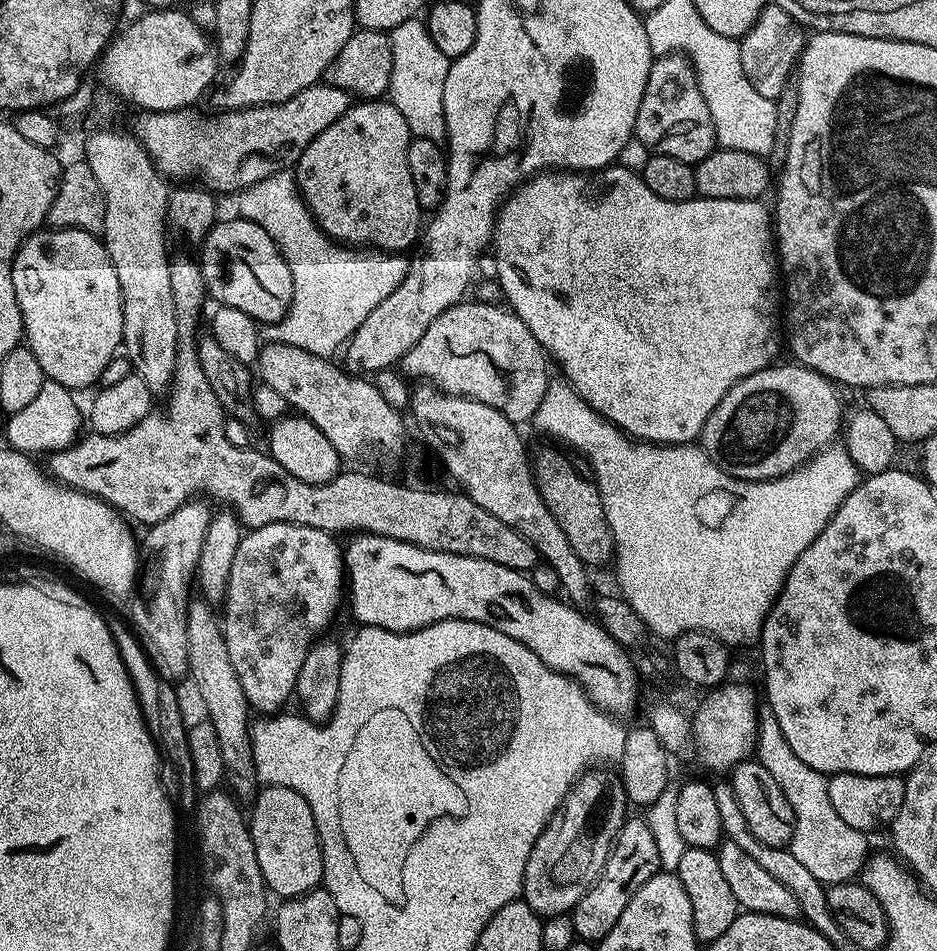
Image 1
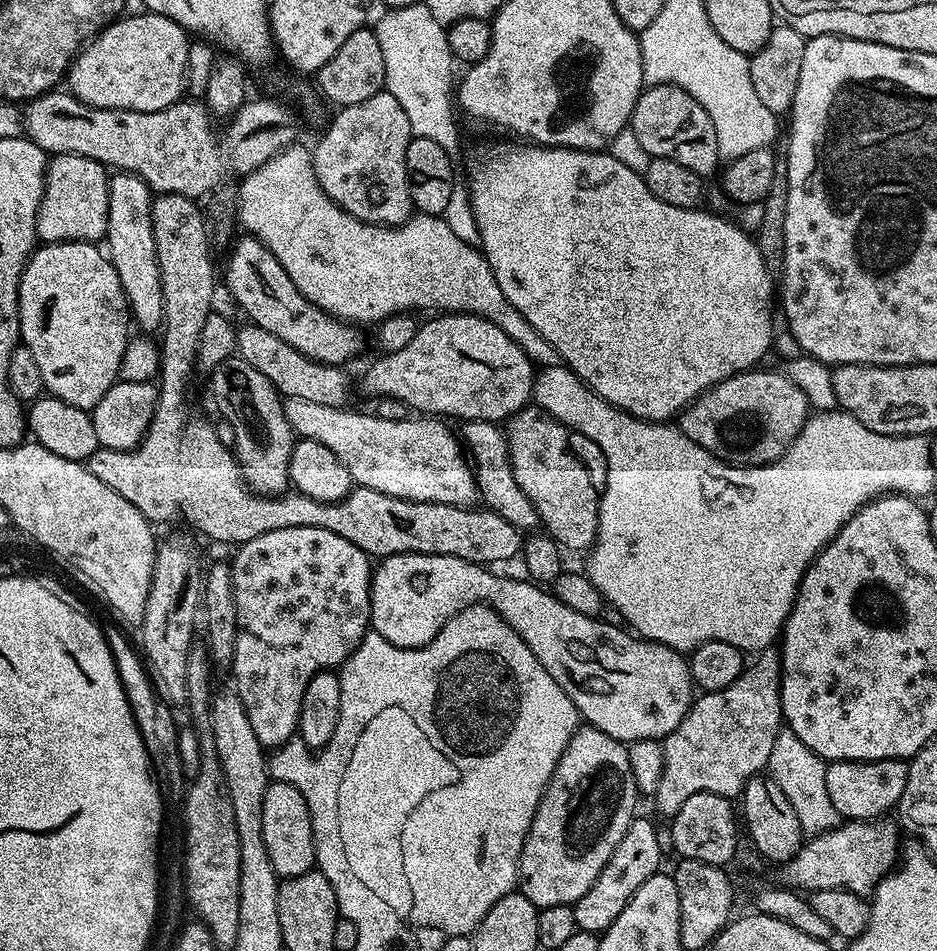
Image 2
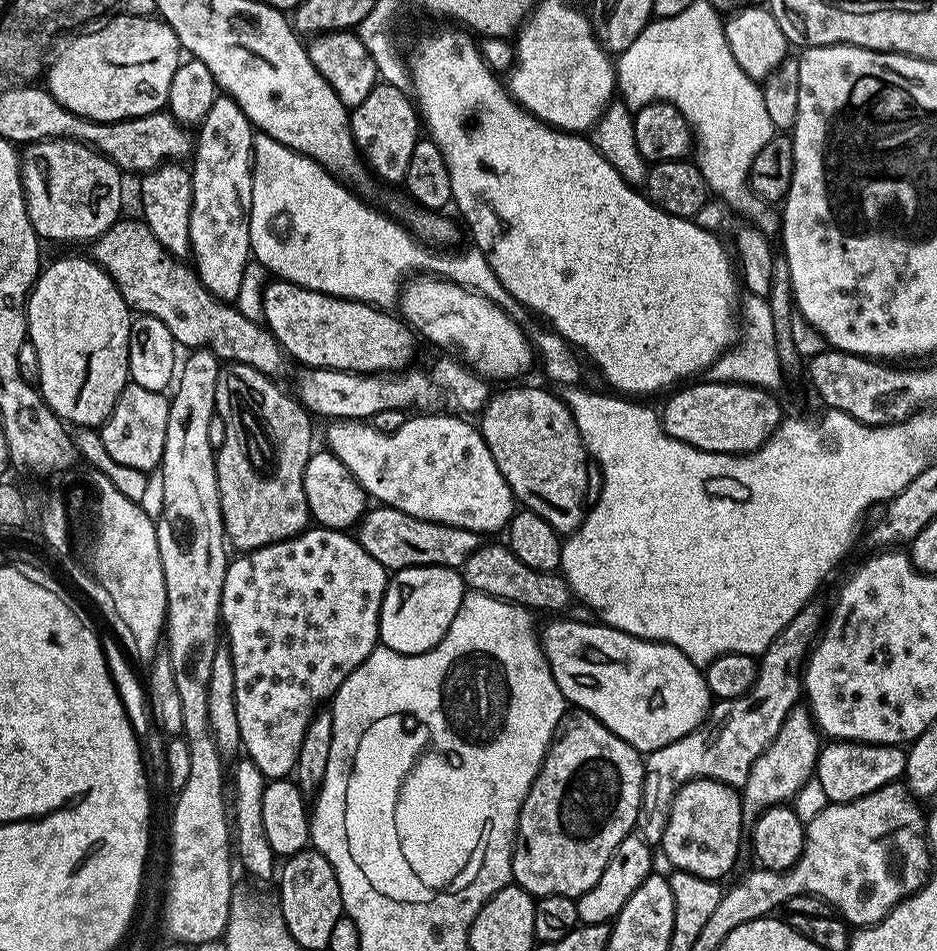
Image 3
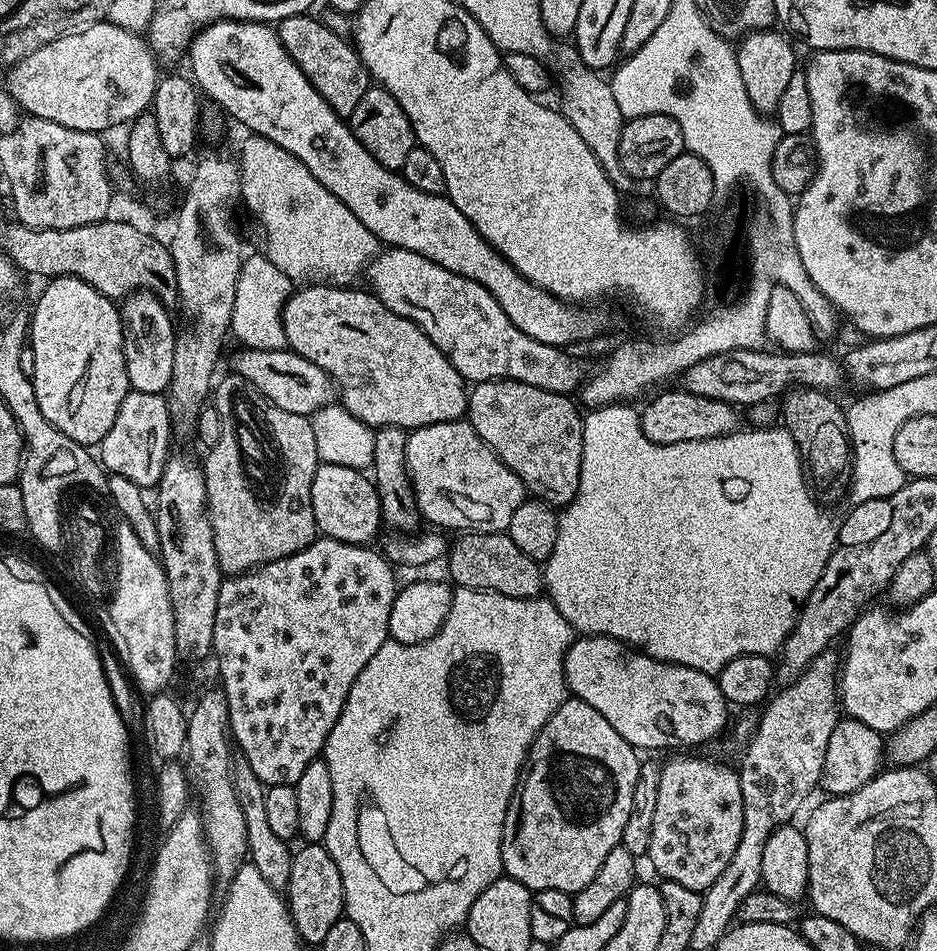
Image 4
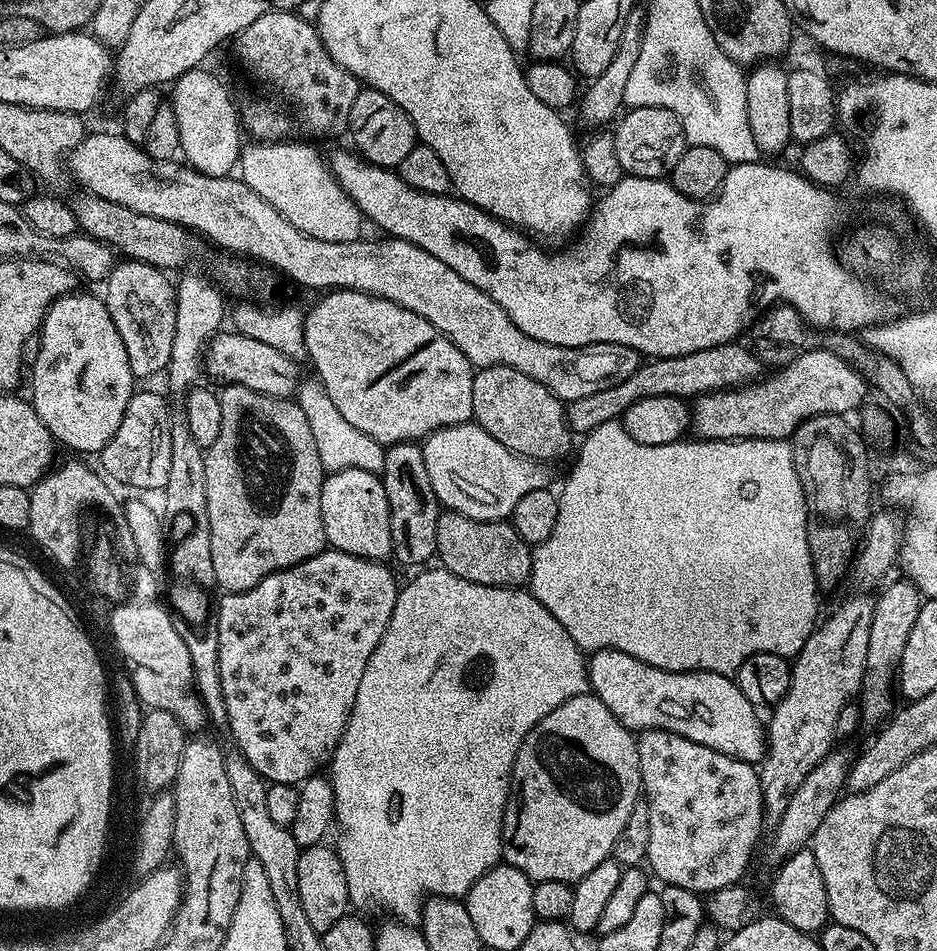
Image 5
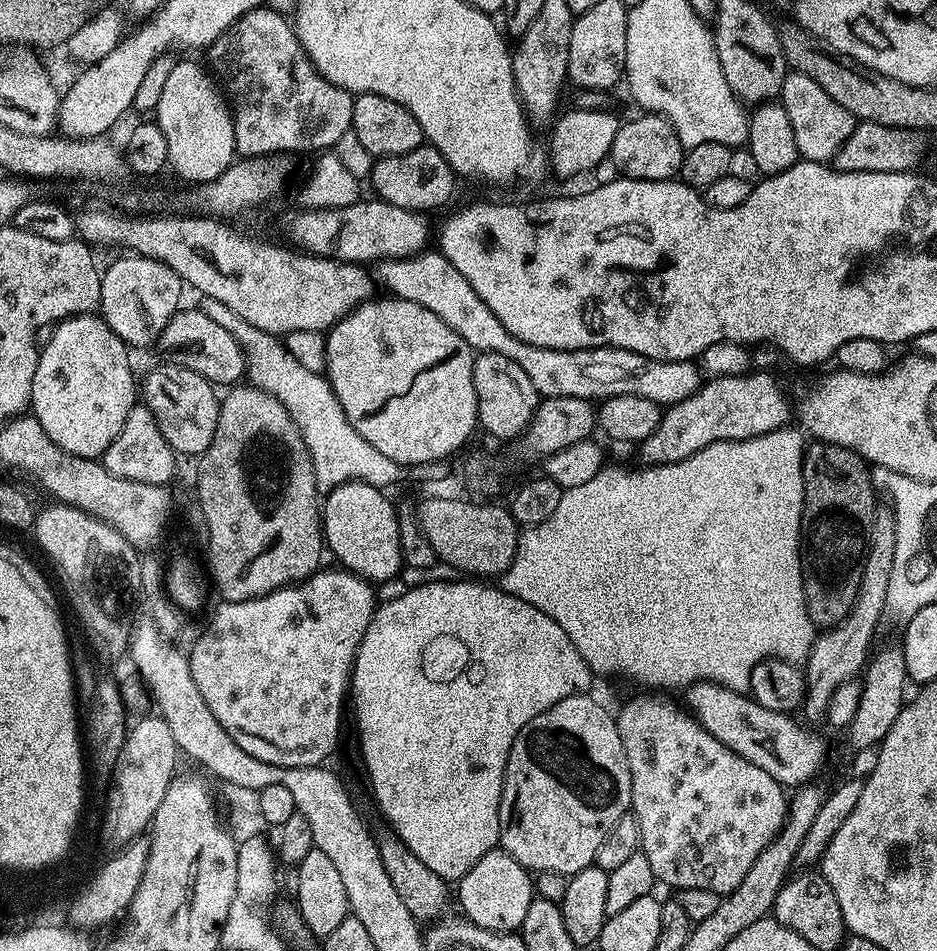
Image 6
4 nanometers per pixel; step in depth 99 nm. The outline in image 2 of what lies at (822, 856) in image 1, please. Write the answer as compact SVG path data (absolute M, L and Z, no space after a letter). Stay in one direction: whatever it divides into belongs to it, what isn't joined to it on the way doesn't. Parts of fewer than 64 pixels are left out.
M787 726L781 727L770 752L767 771L782 787L782 792L786 794L790 806L794 808L794 812L798 816L800 828L808 836L827 832L840 822L840 817L830 800L830 794L827 793L827 765L827 761L814 754Z

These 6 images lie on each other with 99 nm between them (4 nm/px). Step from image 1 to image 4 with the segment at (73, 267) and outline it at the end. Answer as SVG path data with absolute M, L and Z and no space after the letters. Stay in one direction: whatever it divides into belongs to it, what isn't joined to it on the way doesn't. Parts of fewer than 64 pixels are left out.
M57 276L49 279L48 284L40 292L40 297L36 300L36 309L32 312L30 319L30 347L34 350L34 374L32 375L32 385L34 394L38 398L38 407L42 409L42 414L46 414L46 422L50 422L66 438L74 438L74 442L85 446L96 446L102 438L110 431L110 426L114 426L114 418L118 418L118 410L122 406L122 398L130 391L128 386L128 375L126 374L126 358L124 357L124 324L120 321L120 309L108 296L103 296L94 286L80 280L76 276Z

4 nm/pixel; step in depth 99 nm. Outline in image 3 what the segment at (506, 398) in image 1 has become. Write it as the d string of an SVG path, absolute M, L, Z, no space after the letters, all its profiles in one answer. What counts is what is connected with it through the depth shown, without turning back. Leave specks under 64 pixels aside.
M444 354L441 360L433 362L429 368L416 368L409 366L399 372L343 372L333 368L305 367L300 376L300 392L298 399L313 417L328 416L333 420L361 420L367 421L374 414L382 414L382 410L415 410L417 413L449 413L459 414L461 417L471 417L473 414L483 412L488 405L490 389L489 381L477 372L472 371L469 365Z

